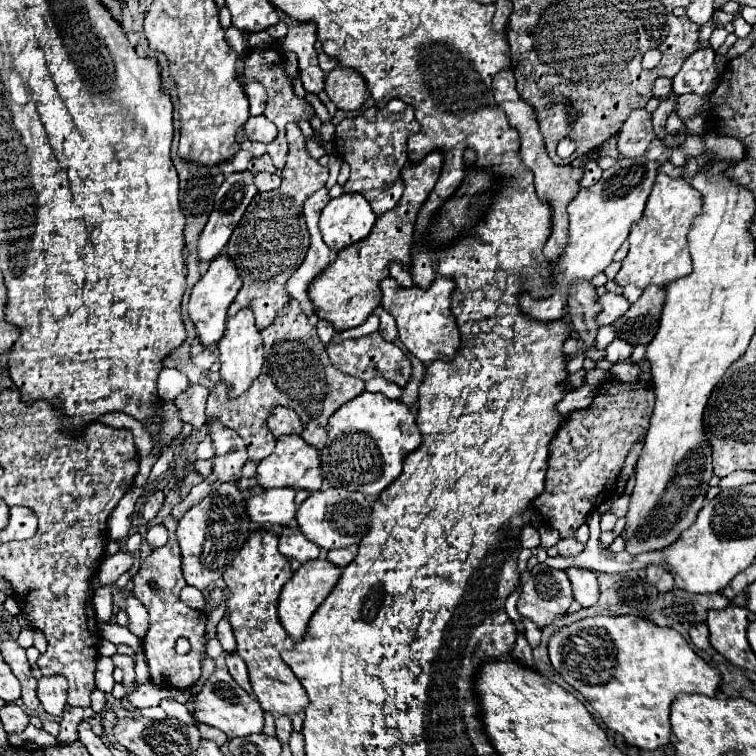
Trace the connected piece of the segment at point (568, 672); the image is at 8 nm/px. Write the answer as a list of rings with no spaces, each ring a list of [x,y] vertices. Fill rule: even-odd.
[[[593,616],[565,626],[549,642],[549,658],[565,682],[569,682],[585,698],[591,698],[589,704],[605,726],[623,734],[627,744],[641,750],[655,750],[669,744],[669,710],[677,694],[715,696],[721,684],[719,670],[711,668],[701,656],[697,656],[677,630],[659,628],[657,624],[639,616]]]

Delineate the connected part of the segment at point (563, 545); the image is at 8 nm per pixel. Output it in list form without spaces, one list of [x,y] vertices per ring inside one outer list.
[[[563,538],[557,542],[557,550],[561,552],[561,556],[577,556],[579,552],[583,552],[585,544],[577,542],[575,538]]]

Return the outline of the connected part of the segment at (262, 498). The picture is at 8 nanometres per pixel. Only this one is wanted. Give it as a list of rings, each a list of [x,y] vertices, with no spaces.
[[[271,488],[261,494],[253,494],[245,500],[247,516],[257,524],[289,524],[297,510],[293,498],[293,488]]]

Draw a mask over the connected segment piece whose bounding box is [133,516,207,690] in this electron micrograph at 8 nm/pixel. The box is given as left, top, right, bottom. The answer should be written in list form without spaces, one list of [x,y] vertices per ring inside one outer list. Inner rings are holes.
[[[167,516],[163,520],[163,526],[167,526],[169,532],[169,542],[161,548],[155,548],[151,556],[143,562],[141,570],[133,576],[133,594],[143,602],[143,606],[149,612],[149,632],[143,640],[145,648],[145,658],[151,670],[151,682],[165,686],[165,688],[177,688],[185,690],[193,686],[199,676],[201,676],[201,654],[205,652],[203,648],[203,638],[205,638],[205,620],[207,616],[201,610],[187,608],[179,600],[179,592],[185,586],[185,578],[181,574],[181,554],[179,554],[179,544],[175,538],[177,530],[177,520],[173,516]],[[177,638],[187,638],[191,642],[191,652],[187,656],[179,656],[175,652],[175,640]]]

